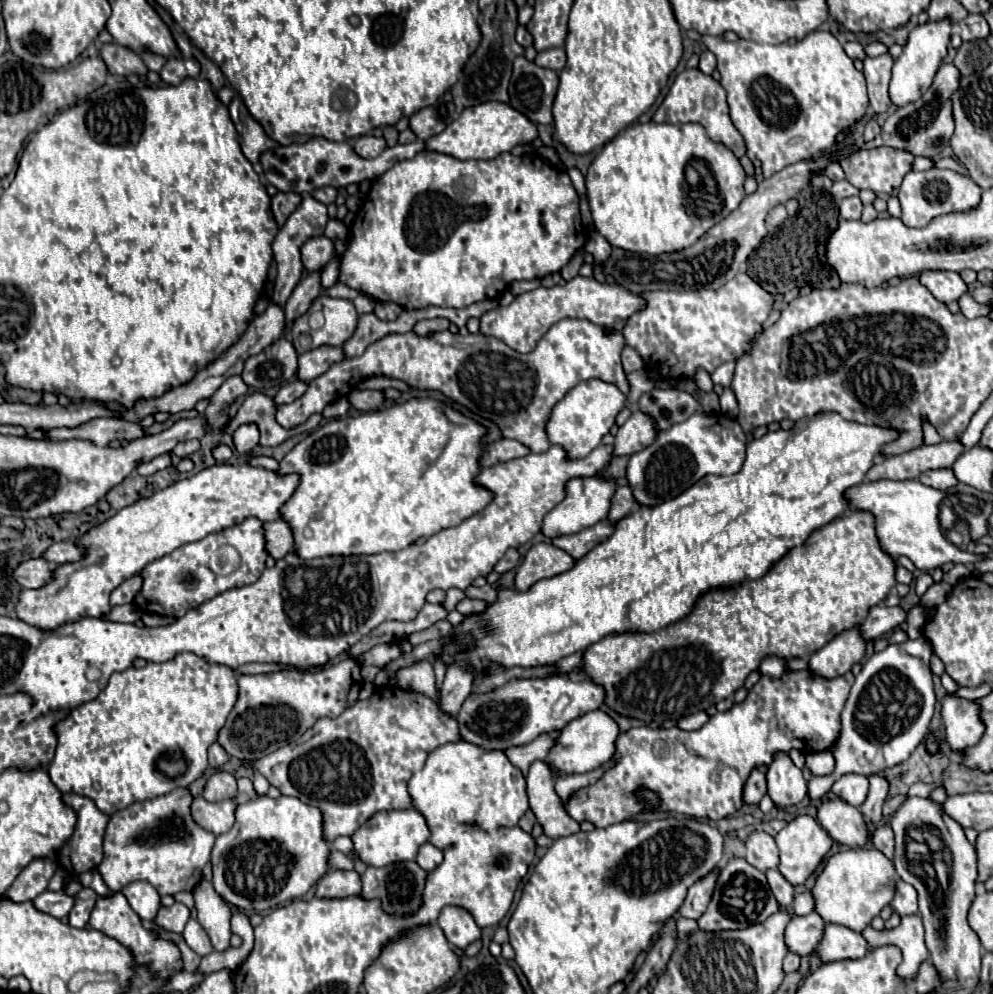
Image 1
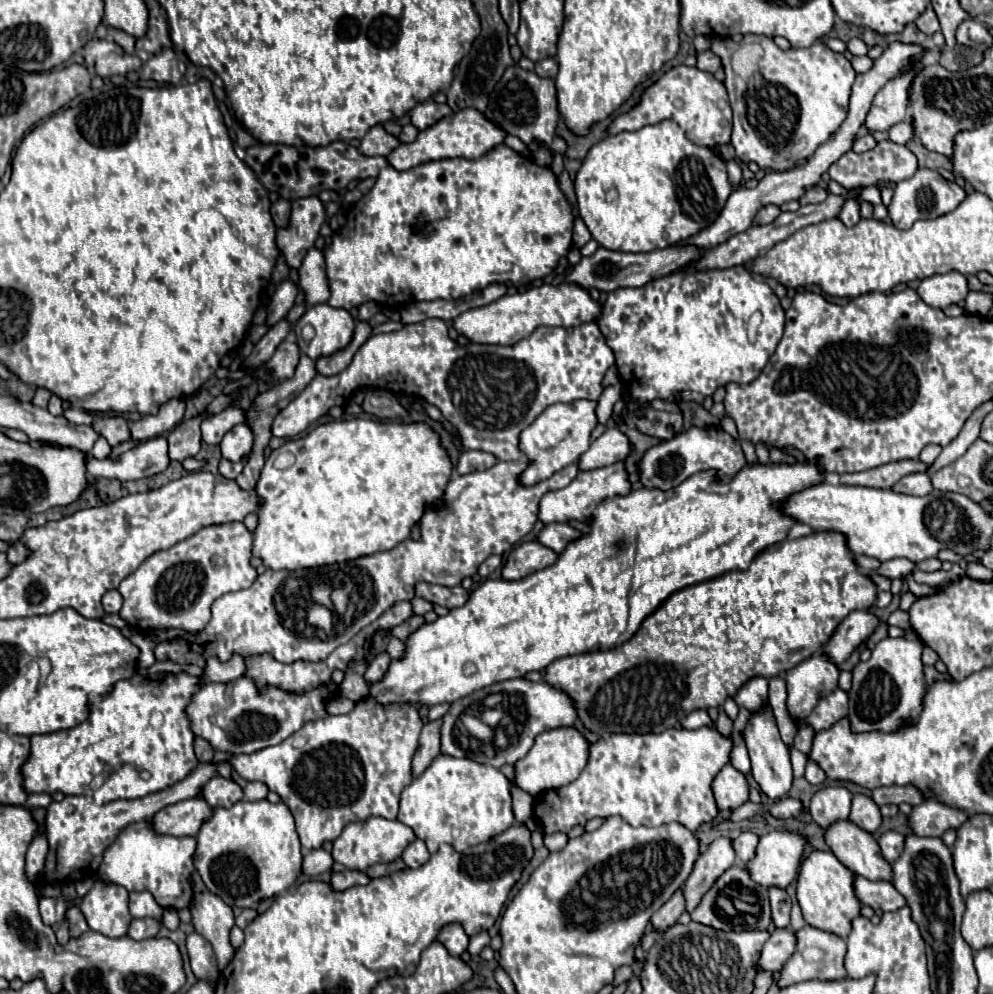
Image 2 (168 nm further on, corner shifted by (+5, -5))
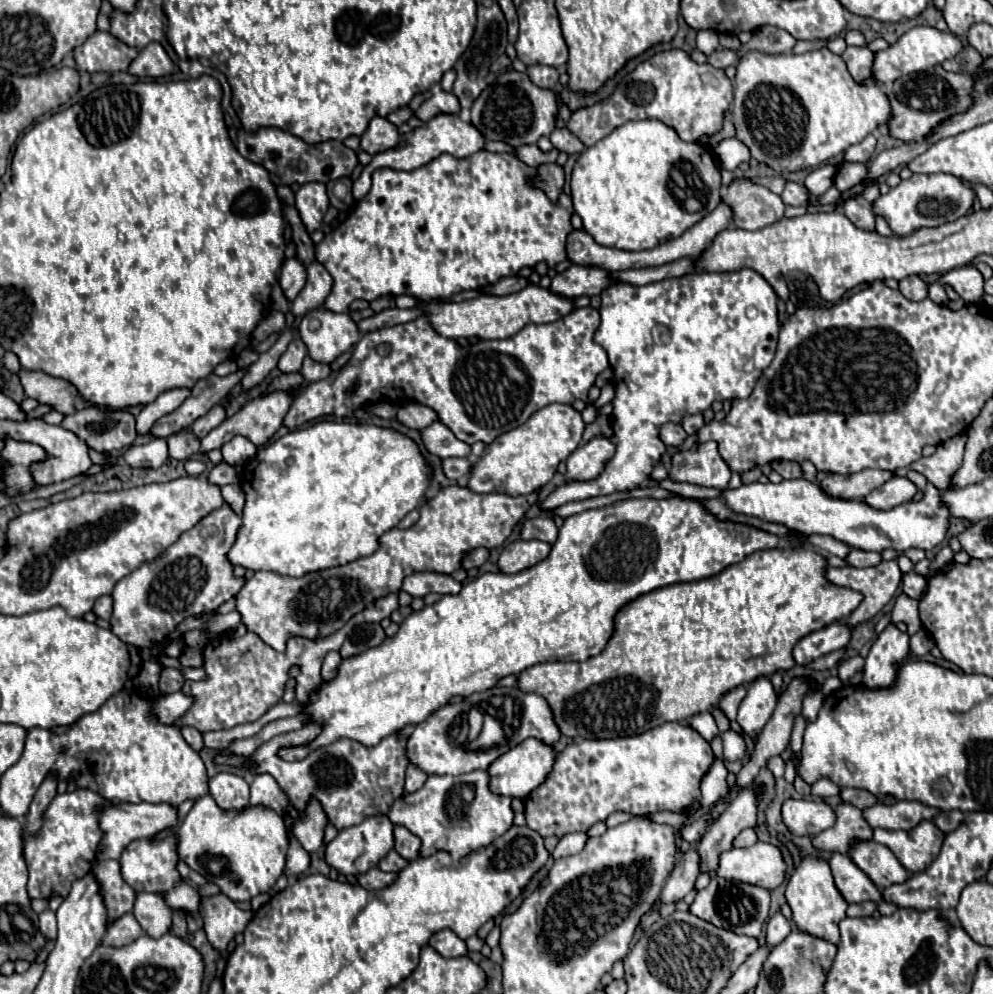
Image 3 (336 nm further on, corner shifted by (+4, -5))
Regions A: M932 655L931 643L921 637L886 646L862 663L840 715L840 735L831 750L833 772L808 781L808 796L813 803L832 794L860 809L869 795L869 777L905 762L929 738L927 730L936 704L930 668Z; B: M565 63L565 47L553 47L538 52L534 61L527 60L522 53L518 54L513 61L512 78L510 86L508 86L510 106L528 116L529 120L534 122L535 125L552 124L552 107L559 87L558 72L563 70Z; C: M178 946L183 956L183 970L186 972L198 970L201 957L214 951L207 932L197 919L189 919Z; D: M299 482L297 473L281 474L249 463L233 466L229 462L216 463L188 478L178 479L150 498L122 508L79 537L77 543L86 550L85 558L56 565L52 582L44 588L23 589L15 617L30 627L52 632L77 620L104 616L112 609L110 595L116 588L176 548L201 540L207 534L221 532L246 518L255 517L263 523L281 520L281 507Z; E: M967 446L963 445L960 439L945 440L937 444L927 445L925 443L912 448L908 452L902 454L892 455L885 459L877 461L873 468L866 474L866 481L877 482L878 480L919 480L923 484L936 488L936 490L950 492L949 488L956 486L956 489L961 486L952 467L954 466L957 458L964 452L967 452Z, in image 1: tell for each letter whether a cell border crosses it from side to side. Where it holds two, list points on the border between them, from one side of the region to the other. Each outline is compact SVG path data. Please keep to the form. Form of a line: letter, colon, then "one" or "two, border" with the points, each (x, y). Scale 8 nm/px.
A: two, border (868, 777), (855, 772), (845, 773), (830, 787), (831, 793)
B: two, border (534, 60), (538, 65), (549, 67), (557, 73)
C: two, border (181, 935), (184, 942), (200, 957)
D: one
E: two, border (951, 468), (929, 469), (923, 472), (918, 479)

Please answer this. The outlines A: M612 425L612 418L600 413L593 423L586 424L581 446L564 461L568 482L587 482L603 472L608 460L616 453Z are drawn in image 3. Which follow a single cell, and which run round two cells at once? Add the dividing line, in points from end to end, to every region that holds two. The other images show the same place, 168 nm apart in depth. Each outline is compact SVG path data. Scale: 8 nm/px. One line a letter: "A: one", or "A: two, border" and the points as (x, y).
A: two, border (611, 438), (597, 434), (582, 444)

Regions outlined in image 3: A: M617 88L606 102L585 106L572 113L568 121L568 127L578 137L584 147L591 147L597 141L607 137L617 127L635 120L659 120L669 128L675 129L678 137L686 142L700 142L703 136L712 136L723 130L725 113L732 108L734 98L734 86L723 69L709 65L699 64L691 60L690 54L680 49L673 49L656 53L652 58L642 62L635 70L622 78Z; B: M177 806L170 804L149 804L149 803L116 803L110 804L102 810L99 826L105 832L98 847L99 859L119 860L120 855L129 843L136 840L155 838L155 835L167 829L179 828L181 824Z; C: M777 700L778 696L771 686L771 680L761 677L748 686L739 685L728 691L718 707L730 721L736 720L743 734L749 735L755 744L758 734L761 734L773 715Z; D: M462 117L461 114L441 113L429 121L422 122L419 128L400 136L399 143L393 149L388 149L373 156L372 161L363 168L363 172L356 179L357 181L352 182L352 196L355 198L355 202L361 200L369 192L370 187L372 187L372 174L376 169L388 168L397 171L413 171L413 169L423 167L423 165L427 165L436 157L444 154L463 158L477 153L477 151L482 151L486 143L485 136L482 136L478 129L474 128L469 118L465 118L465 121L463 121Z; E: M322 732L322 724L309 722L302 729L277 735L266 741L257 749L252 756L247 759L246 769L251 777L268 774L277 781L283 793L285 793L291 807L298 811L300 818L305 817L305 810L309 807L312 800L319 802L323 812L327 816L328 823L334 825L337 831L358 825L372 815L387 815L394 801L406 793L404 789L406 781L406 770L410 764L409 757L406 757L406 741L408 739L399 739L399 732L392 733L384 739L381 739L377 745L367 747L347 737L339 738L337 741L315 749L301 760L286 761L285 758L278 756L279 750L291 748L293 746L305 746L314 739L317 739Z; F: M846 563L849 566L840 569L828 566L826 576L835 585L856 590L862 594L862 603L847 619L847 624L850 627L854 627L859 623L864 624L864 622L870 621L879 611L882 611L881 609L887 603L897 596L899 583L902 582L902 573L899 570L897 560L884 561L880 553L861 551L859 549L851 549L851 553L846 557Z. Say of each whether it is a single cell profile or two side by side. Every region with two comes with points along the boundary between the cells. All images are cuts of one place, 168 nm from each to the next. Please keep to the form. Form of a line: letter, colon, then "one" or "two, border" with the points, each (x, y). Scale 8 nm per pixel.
A: one
B: one
C: two, border (747, 686), (740, 703), (735, 719)
D: one
E: one
F: two, border (881, 559), (878, 564), (872, 566), (849, 566)

